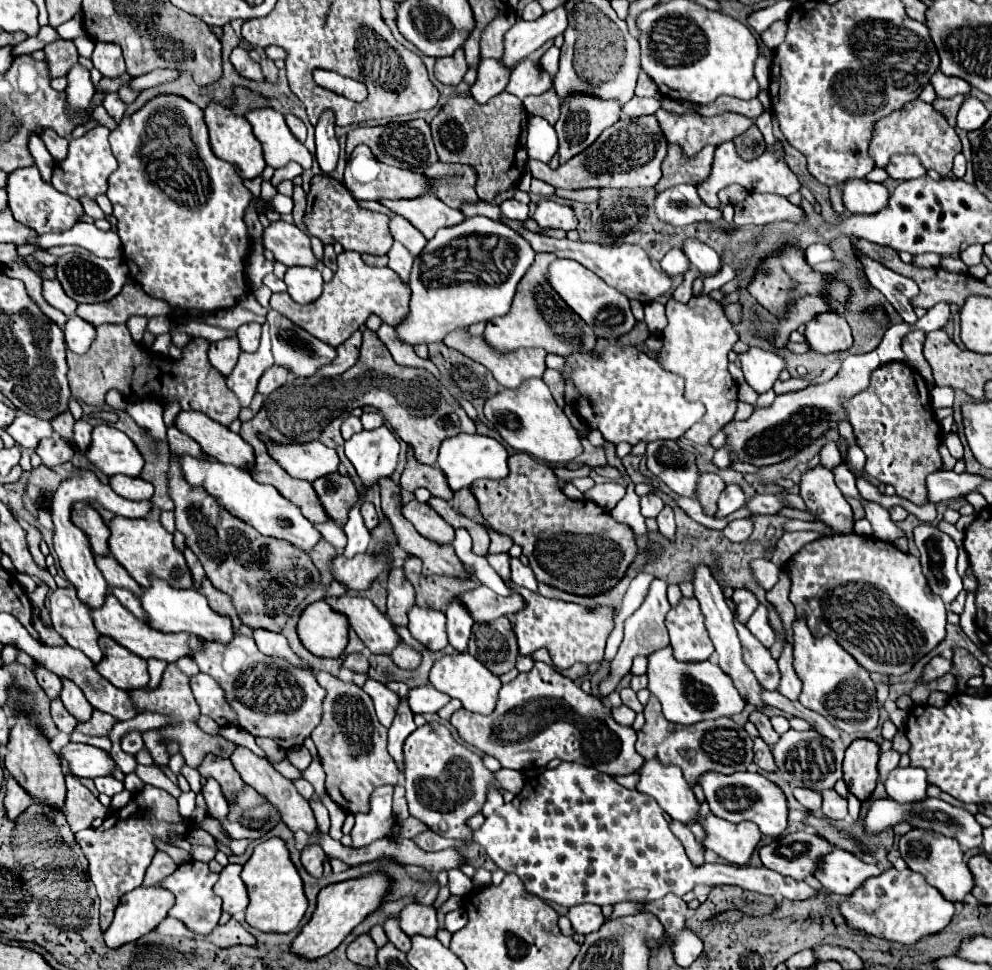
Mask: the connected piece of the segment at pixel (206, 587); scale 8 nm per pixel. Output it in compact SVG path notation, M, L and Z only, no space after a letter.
M207 578L203 580L201 592L207 596L207 600L209 600L209 606L213 608L213 612L217 612L217 614L221 614L221 616L229 616L229 618L231 618L231 624L233 624L233 628L241 626L239 618L235 616L235 608L233 608L233 604L231 604L231 598L229 598L227 594L219 592L217 588L213 588L213 584L211 584Z

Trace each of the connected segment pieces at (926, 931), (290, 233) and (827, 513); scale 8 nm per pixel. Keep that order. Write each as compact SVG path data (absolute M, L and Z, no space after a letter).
M889 868L879 876L869 878L865 884L861 884L861 888L857 888L857 892L849 896L829 896L833 902L837 902L839 912L849 928L867 936L885 938L887 942L899 942L903 946L913 946L921 938L941 932L951 922L955 912L955 906L947 902L937 888L929 886L921 874L911 872L909 868L903 872Z
M283 220L271 222L263 232L265 248L275 254L275 260L285 266L311 266L317 268L319 260L311 250L309 236L301 232L295 224L287 224Z
M813 468L801 474L801 498L805 500L809 512L825 522L827 526L851 532L853 530L853 512L841 490L833 482L833 474L827 468Z

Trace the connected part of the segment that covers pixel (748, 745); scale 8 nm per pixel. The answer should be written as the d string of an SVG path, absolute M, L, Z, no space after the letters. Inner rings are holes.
M651 696L645 710L645 726L637 732L637 752L643 758L659 758L663 764L675 764L683 770L689 784L697 784L697 778L703 772L715 771L730 775L745 772L753 762L753 740L743 726L735 724L731 718L705 720L693 726L681 726L665 720L661 712L661 702Z

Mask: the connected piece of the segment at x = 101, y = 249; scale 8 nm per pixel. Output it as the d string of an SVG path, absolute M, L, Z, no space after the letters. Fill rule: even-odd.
M77 222L77 226L73 226L71 230L63 232L63 234L43 234L43 236L35 236L31 242L31 246L37 248L51 248L51 246L61 246L61 244L75 244L81 246L85 250L89 250L95 256L101 258L117 258L121 256L121 242L119 236L113 230L99 230L94 223Z

